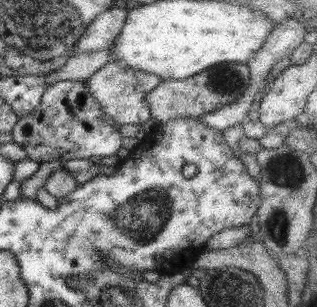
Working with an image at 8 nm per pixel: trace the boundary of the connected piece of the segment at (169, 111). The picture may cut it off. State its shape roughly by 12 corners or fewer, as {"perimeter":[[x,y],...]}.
{"perimeter":[[243,63],[217,64],[146,95],[151,119],[199,118],[251,83]]}

